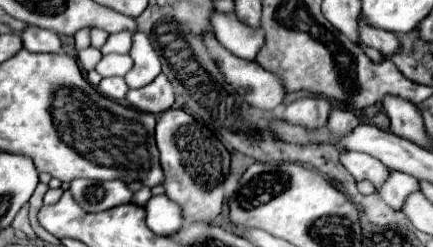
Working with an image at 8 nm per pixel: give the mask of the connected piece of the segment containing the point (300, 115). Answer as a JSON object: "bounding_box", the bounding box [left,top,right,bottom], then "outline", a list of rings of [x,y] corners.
{"bounding_box":[284,97,330,127],"outline":[[[300,97],[284,107],[284,119],[294,125],[320,127],[328,121],[330,101],[324,97]]]}

